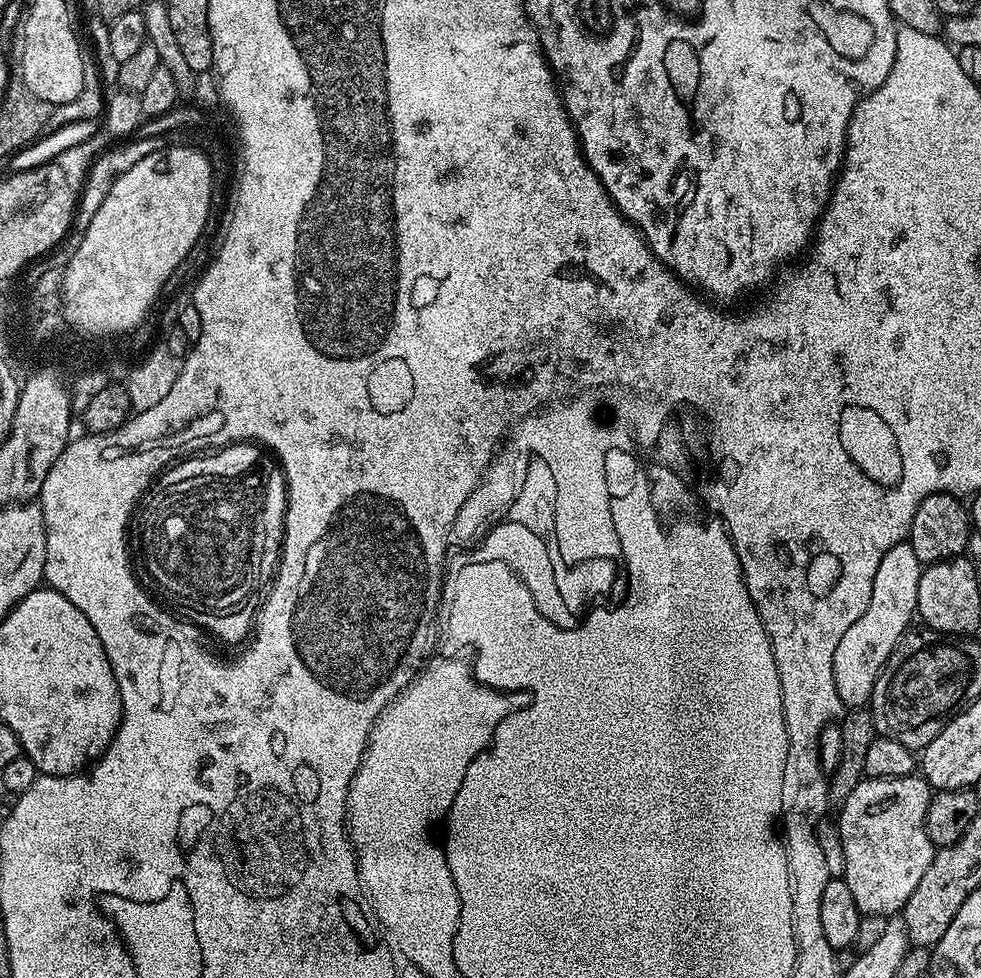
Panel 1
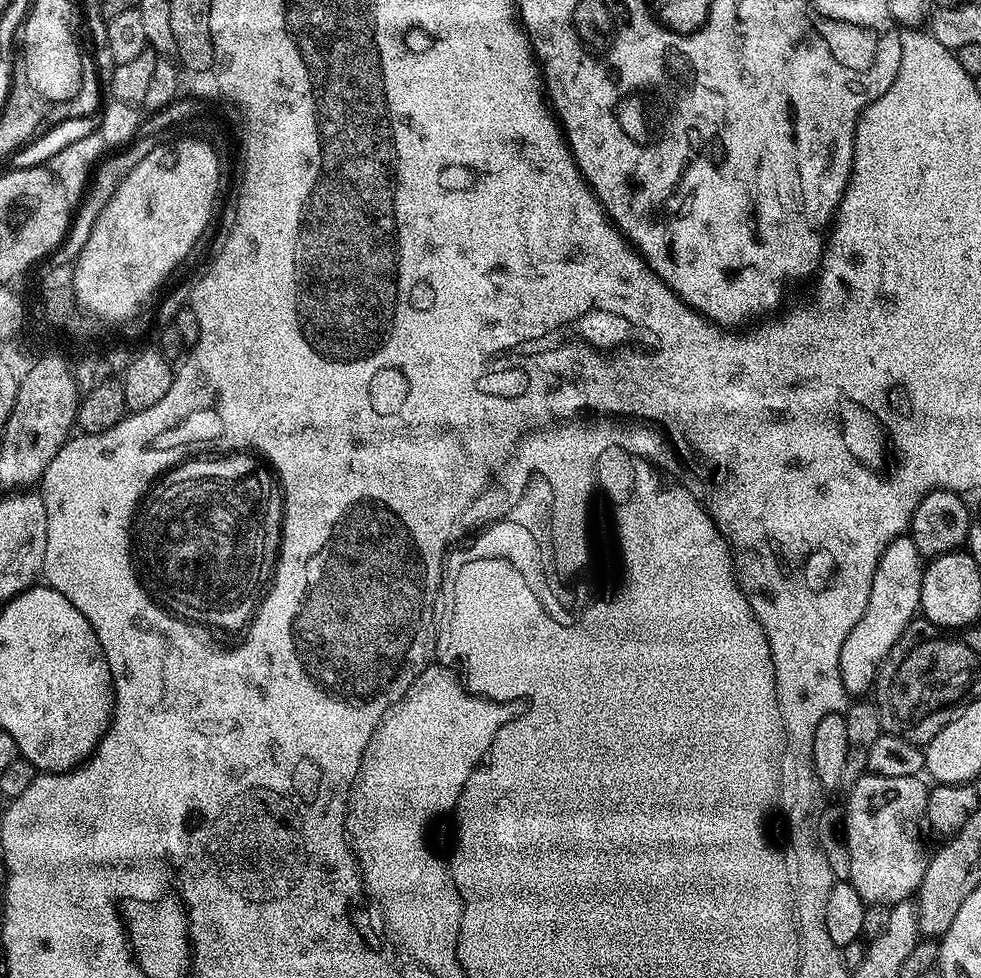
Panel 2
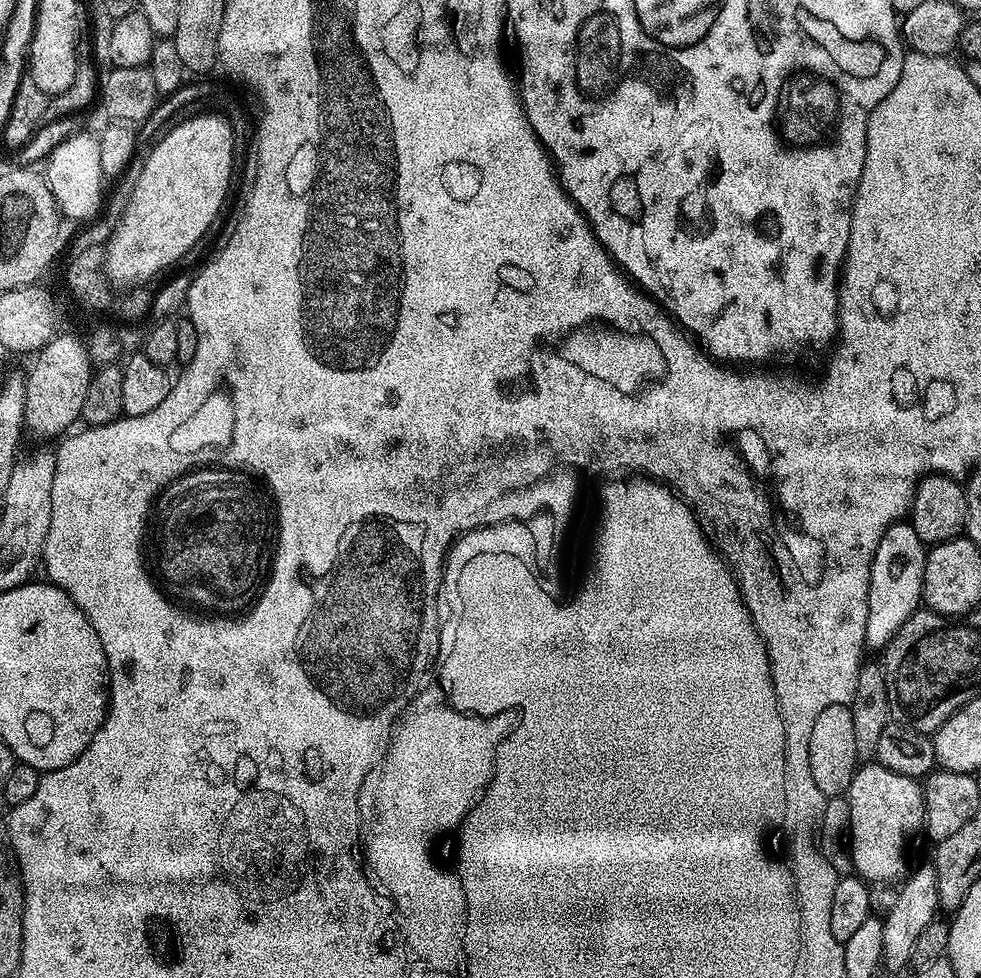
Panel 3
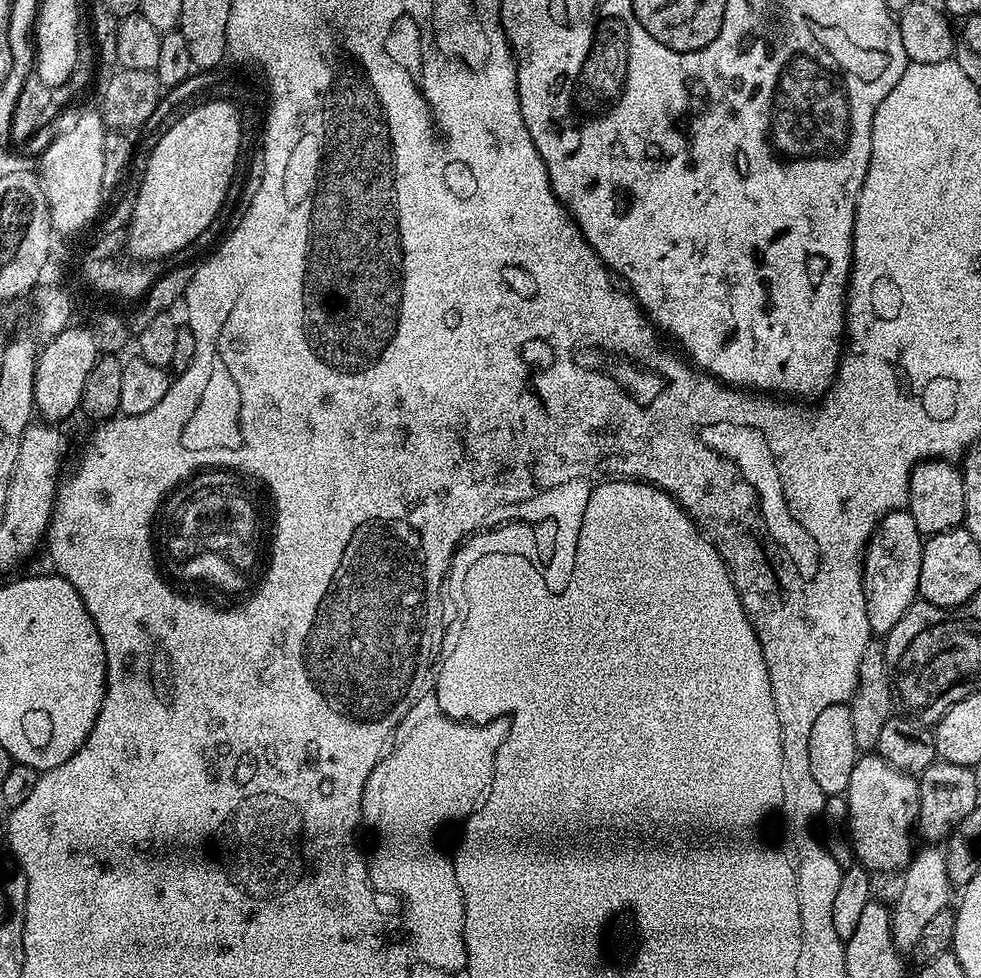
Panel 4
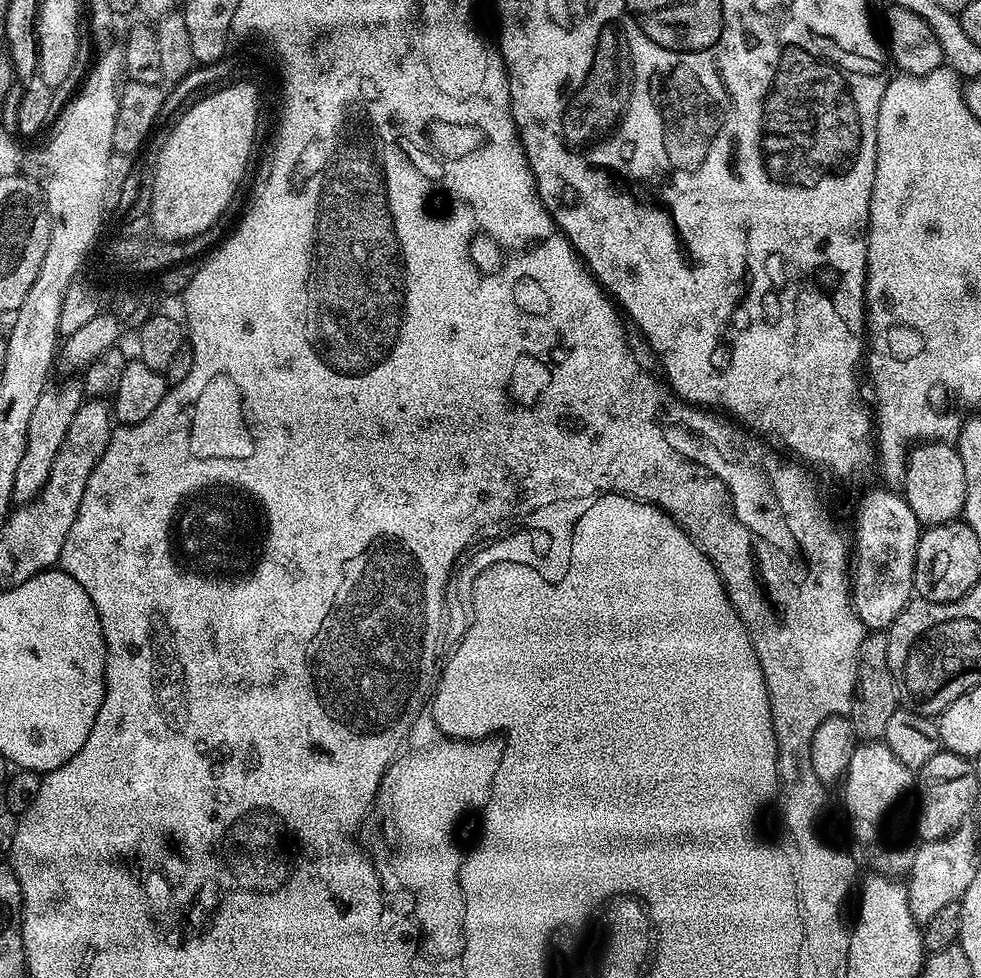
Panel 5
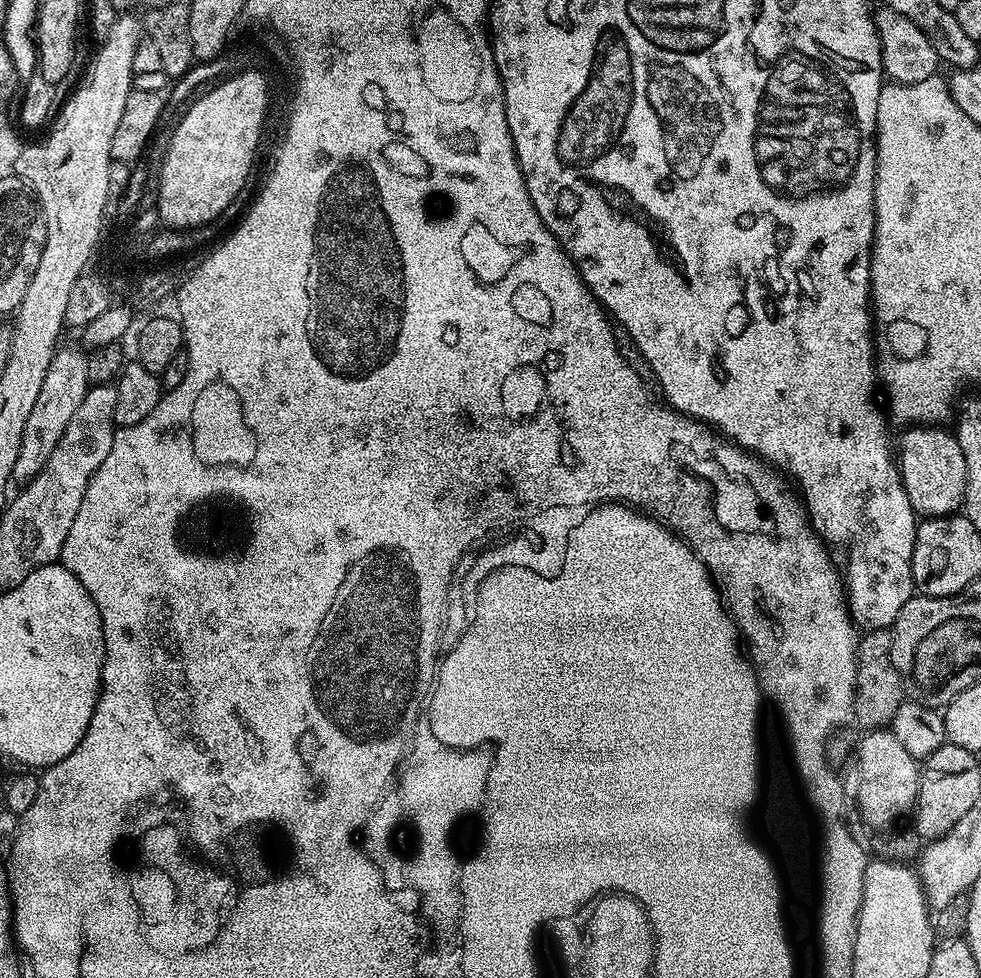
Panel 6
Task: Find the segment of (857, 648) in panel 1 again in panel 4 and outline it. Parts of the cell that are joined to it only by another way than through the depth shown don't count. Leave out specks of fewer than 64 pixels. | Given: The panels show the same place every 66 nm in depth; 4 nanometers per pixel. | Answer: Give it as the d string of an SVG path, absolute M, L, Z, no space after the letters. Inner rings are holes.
M907 510L892 512L877 526L872 543L864 553L866 614L870 618L873 634L888 633L907 614L908 607L916 603L920 590L923 549L924 540L912 513Z

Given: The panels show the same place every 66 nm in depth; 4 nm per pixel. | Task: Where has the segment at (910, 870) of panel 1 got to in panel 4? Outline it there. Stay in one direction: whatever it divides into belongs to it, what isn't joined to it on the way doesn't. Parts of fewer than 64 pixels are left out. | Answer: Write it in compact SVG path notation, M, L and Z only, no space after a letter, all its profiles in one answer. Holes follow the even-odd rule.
M864 754L856 761L856 765L853 768L853 773L850 776L850 782L848 791L846 793L846 799L848 799L848 828L852 831L852 848L856 851L855 858L861 865L868 870L869 873L878 871L892 871L899 872L908 867L913 855L914 847L912 848L912 836L908 831L913 831L914 825L917 823L920 814L920 786L919 783L909 773L900 772L896 768L891 768L885 760L878 754Z

